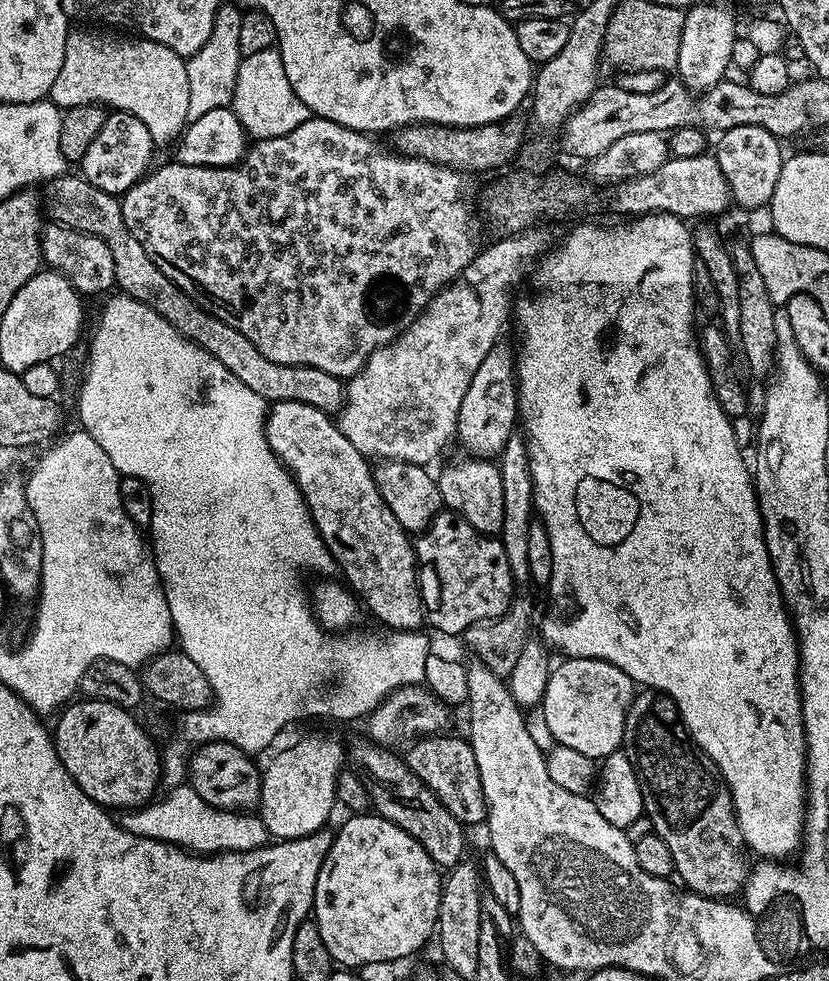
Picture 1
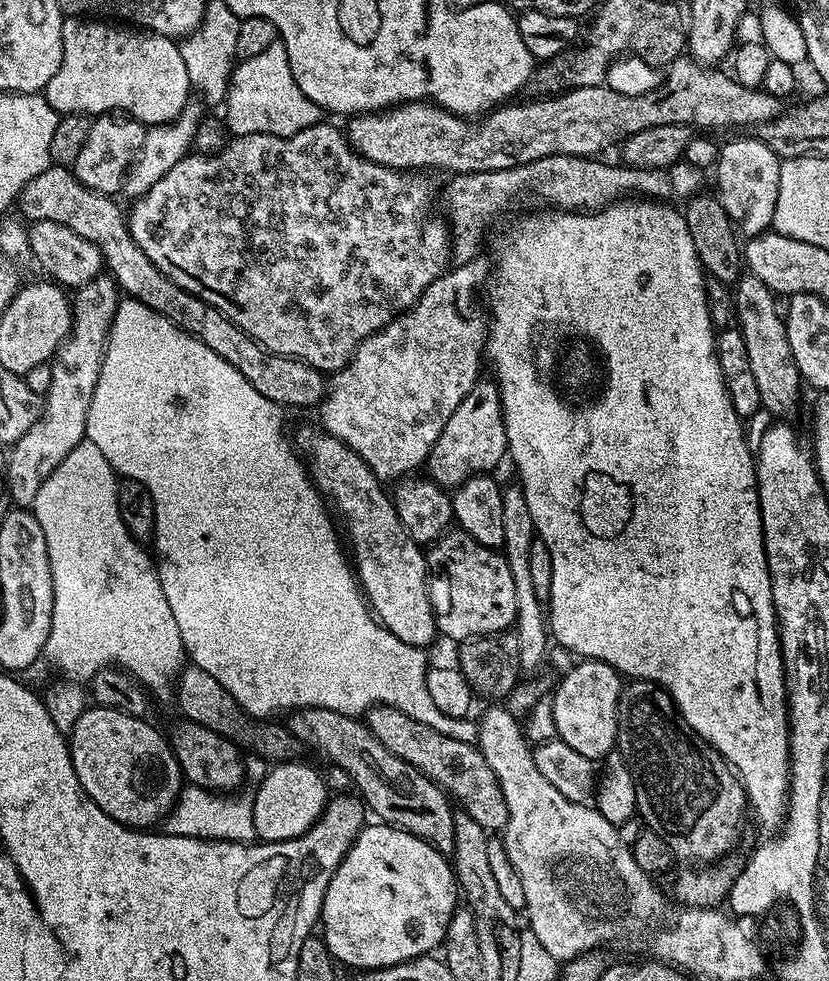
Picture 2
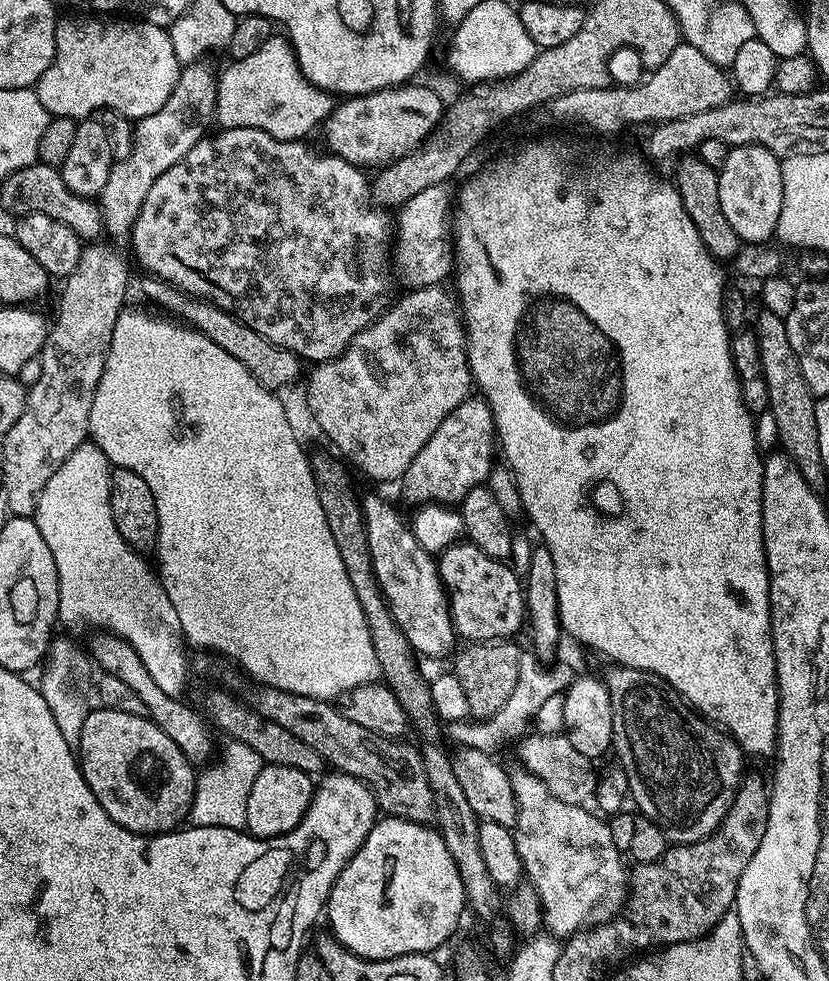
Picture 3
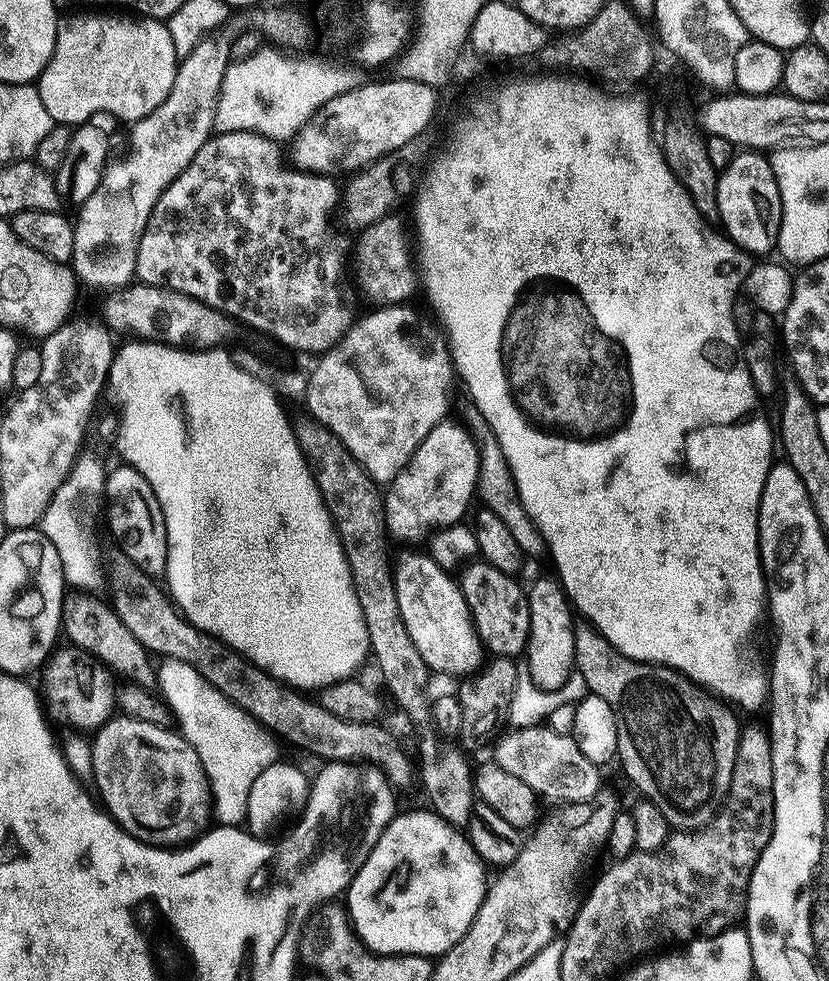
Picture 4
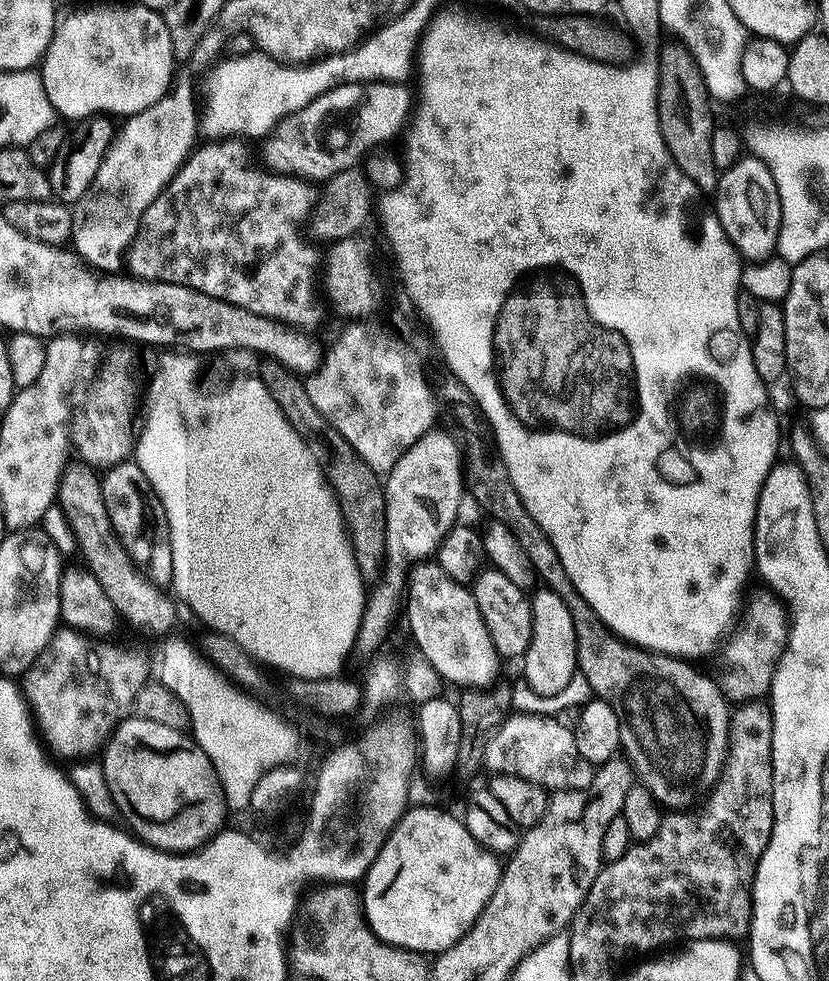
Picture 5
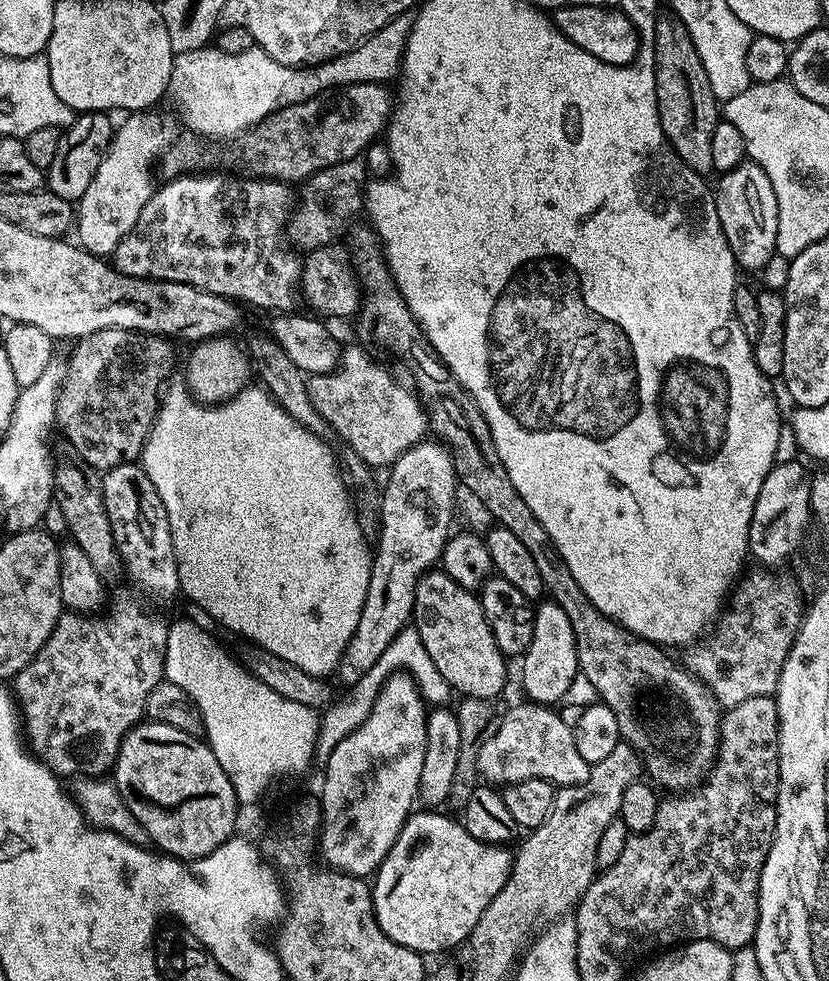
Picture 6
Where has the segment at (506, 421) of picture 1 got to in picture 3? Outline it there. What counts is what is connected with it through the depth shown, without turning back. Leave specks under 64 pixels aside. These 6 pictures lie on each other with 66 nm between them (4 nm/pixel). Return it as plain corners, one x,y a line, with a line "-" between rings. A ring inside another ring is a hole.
469,395
446,418
442,426
430,434
430,442
414,454
414,462
404,472
404,496
412,506
421,504
459,505
470,490
481,487
492,472
492,455
497,455
496,423
487,402
479,395

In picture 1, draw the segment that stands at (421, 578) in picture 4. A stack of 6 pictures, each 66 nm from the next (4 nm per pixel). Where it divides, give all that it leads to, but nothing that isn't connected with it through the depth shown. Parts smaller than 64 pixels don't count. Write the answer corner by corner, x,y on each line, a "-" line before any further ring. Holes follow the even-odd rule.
306,402
272,404
264,433
270,450
295,478
322,542
326,542
339,575
345,576
359,603
365,604
388,630
417,631
426,617
420,600
416,549
398,518
390,514
390,506
382,502
373,465
350,446
350,438
342,434
329,413
306,406

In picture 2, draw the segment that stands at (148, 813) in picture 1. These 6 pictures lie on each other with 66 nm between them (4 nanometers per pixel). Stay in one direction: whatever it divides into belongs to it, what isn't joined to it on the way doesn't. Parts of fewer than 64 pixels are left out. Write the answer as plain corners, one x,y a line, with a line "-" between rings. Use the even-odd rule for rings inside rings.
181,787
180,797
162,821
163,831
170,836
198,838
199,840
229,840
239,844
255,841
257,835
254,830
253,793
244,791
240,790
235,794
221,794
210,792
207,788

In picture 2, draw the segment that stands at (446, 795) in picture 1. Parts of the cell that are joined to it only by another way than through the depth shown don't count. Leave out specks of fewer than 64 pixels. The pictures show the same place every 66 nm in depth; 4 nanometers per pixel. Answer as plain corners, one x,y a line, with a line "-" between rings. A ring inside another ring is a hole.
377,704
368,709
366,725
385,750
404,760
410,767
427,773
429,779
455,801
459,811
474,818
478,826
486,830
503,829
508,821
506,802
502,798
496,775
490,770
486,758
476,744
458,742
458,738
446,738
446,734
430,730
430,726
410,718
402,710
391,708
388,704

